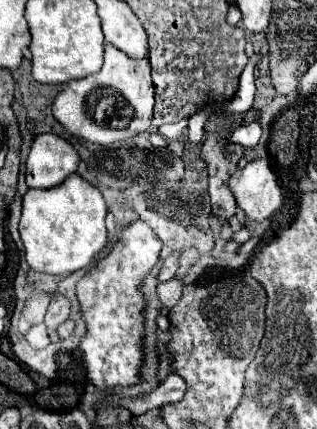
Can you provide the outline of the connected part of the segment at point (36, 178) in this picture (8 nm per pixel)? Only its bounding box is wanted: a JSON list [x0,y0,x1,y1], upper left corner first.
[27,133,79,189]

